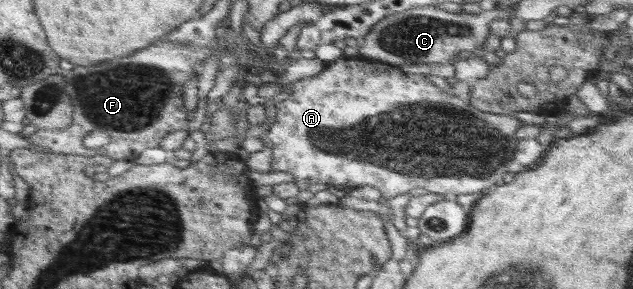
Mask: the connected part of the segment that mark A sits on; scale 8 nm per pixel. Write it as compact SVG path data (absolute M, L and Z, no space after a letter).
M343 56L338 60L327 63L324 70L316 76L294 82L291 86L292 94L283 102L276 104L275 121L267 130L268 138L272 142L271 170L289 172L298 183L310 188L324 187L327 184L334 184L334 186L345 190L366 185L375 186L386 200L394 198L398 194L410 192L412 188L424 188L428 192L443 194L447 197L455 197L459 194L479 195L484 188L491 188L501 183L502 177L507 172L506 168L519 144L515 130L524 125L514 115L486 113L474 108L469 102L462 101L454 94L447 94L434 86L432 82L425 78L424 74L405 74L397 66L374 61L363 56L359 58Z

